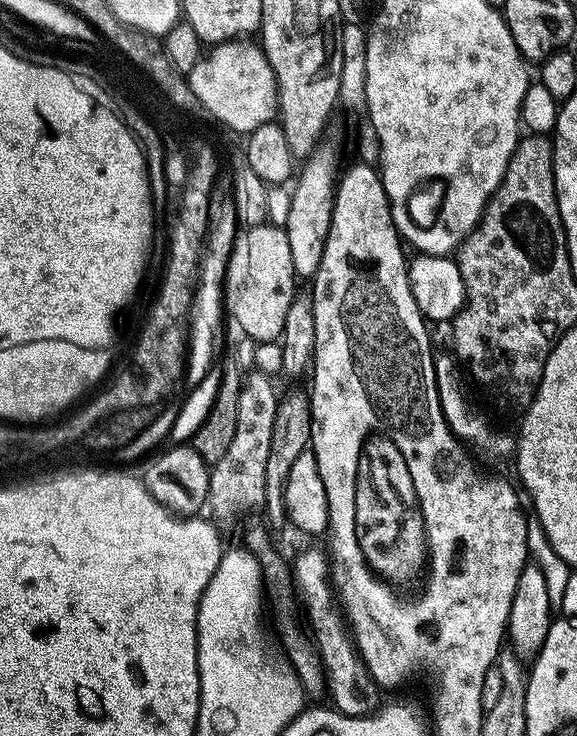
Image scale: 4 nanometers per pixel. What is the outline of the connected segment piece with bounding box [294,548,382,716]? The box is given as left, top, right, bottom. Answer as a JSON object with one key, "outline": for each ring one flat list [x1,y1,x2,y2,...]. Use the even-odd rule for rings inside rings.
{"outline":[[308,548,297,560,294,560,296,591,306,617,311,637,316,641,317,649,324,663,327,676,327,695,332,700,335,711,343,716,370,716,381,707,381,689,372,681,372,675,360,659,353,644,345,619,334,599,334,590,330,585,330,566,323,551],[336,703,336,704,335,704],[380,704,380,705,379,705]]}

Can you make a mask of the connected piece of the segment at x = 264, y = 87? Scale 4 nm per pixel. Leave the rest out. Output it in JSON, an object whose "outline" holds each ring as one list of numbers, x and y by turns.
{"outline":[[248,38,226,40,217,44,209,54,201,55,187,81,198,102,233,131,247,134,263,124,273,123,278,116,278,94,274,70,266,58,263,47]]}

